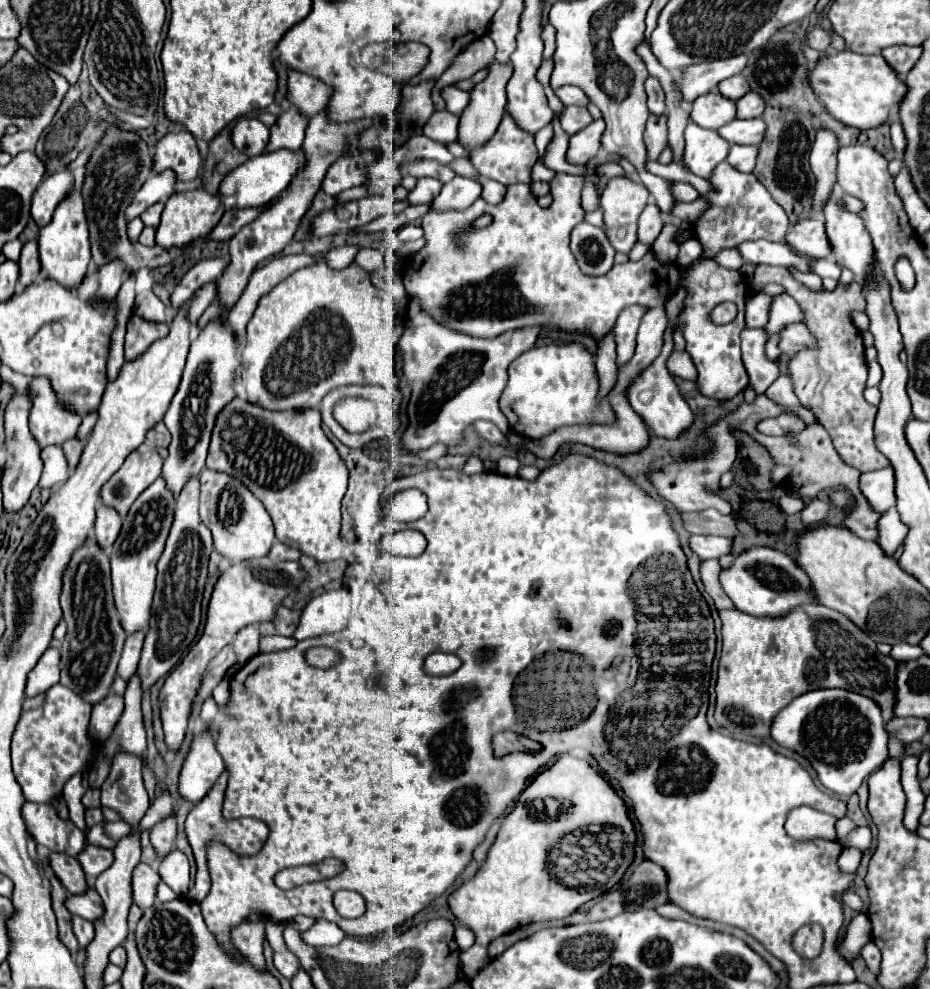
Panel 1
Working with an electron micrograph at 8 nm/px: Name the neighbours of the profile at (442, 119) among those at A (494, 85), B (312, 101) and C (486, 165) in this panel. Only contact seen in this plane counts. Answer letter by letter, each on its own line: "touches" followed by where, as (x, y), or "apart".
A: touches (457, 128)
B: apart
C: apart

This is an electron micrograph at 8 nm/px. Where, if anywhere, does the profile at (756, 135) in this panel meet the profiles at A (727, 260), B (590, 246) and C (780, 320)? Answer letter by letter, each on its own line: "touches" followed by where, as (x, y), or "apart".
A: apart
B: apart
C: apart

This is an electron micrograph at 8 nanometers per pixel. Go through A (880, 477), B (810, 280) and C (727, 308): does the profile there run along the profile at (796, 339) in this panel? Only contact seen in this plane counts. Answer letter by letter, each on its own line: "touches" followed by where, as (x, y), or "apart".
A: apart
B: apart
C: apart

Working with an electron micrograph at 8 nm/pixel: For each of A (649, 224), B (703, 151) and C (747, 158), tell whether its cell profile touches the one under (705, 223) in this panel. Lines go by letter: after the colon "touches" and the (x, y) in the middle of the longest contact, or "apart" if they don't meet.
A: apart
B: touches (716, 167)
C: touches (738, 169)

